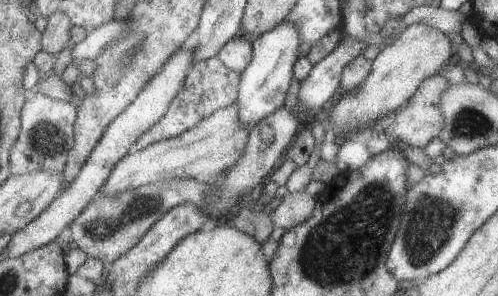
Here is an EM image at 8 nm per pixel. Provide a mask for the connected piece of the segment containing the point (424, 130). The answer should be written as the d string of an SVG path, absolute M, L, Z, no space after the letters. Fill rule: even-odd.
M435 75L425 78L417 88L417 91L409 99L409 105L401 111L395 111L391 117L391 123L384 129L389 139L423 149L431 139L438 137L444 124L444 117L439 107L440 95L450 86L444 76Z

